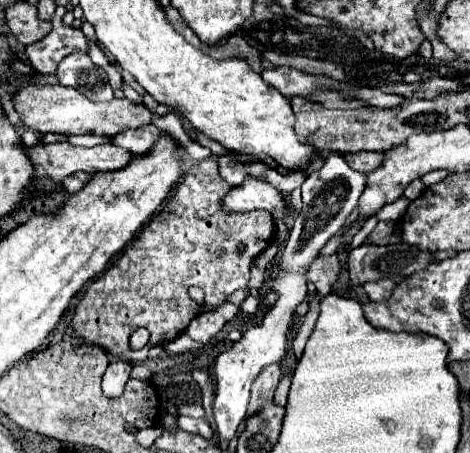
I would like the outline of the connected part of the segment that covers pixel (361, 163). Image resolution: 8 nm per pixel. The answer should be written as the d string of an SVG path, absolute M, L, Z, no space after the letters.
M358 152L358 154L348 154L346 160L352 170L356 172L372 172L382 164L384 154L382 152Z

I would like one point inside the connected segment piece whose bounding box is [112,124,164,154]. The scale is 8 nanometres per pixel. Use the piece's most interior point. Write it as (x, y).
(140, 140)

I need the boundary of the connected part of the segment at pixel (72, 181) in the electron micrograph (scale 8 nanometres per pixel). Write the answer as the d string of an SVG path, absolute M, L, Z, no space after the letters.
M76 172L76 174L72 174L72 176L68 176L68 178L64 180L64 188L66 188L70 194L74 194L74 192L78 192L80 188L84 188L84 184L86 184L88 178L90 178L90 176L88 176L86 172Z

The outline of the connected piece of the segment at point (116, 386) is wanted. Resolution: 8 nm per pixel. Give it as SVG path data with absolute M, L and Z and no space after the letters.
M112 360L106 374L104 374L104 380L102 380L102 390L106 396L120 396L128 378L130 378L130 372L132 372L132 362L130 360Z

